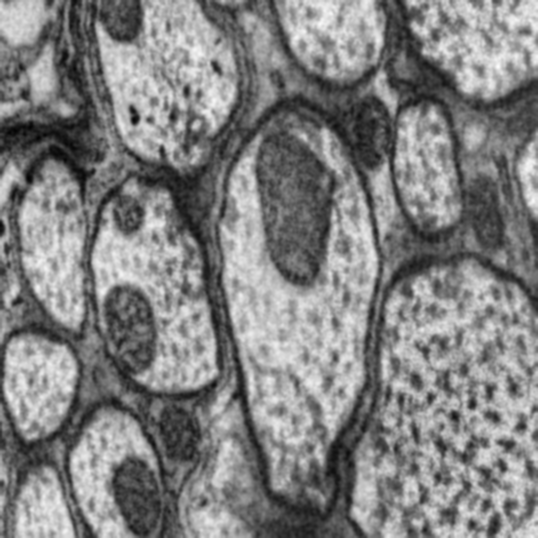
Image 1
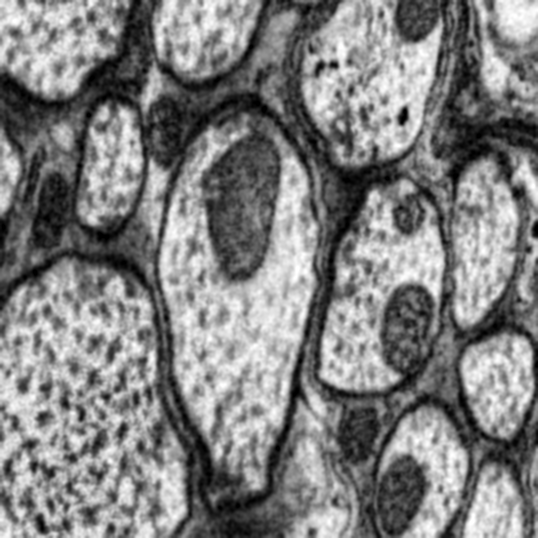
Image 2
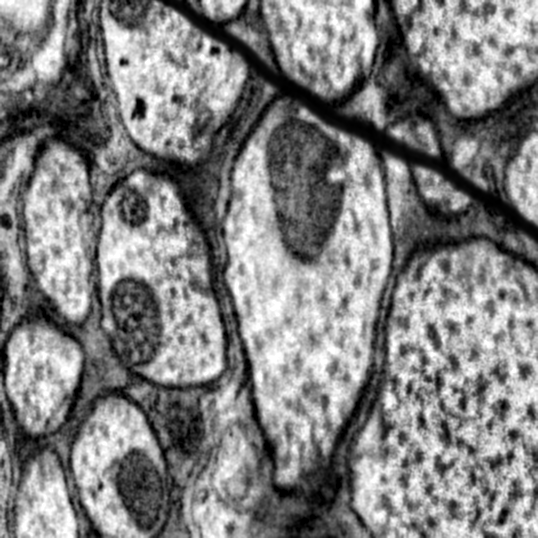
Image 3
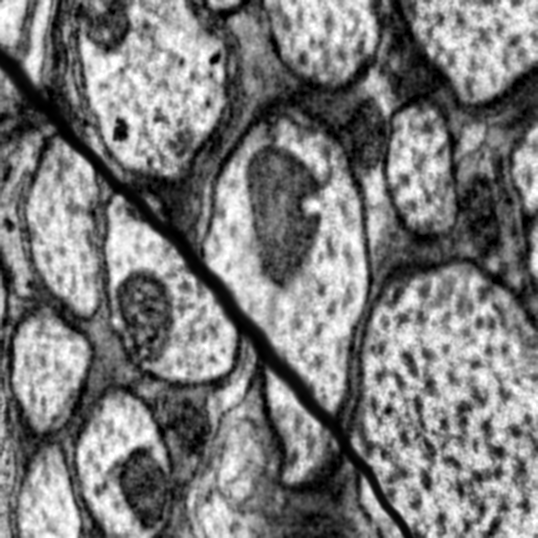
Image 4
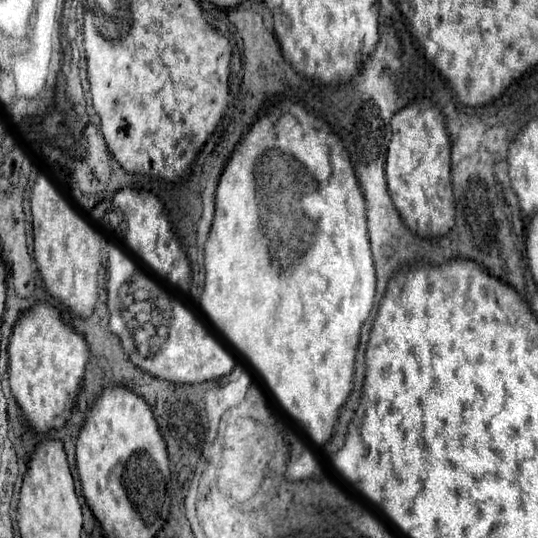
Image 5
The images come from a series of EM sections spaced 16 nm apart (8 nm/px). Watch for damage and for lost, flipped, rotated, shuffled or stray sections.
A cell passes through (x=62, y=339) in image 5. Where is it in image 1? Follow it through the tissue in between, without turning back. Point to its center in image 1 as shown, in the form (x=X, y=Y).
(x=39, y=374)

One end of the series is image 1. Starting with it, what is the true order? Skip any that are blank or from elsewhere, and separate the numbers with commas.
1, 2, 3, 4, 5

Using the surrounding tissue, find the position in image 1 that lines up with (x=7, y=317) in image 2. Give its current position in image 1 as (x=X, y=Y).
(x=530, y=317)

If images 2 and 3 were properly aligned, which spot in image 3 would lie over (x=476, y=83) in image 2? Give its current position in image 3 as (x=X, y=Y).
(x=67, y=74)

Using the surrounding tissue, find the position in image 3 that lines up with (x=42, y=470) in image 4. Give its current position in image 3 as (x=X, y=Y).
(x=38, y=471)

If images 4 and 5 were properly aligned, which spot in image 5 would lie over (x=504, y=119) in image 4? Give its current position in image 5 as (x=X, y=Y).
(x=502, y=121)

